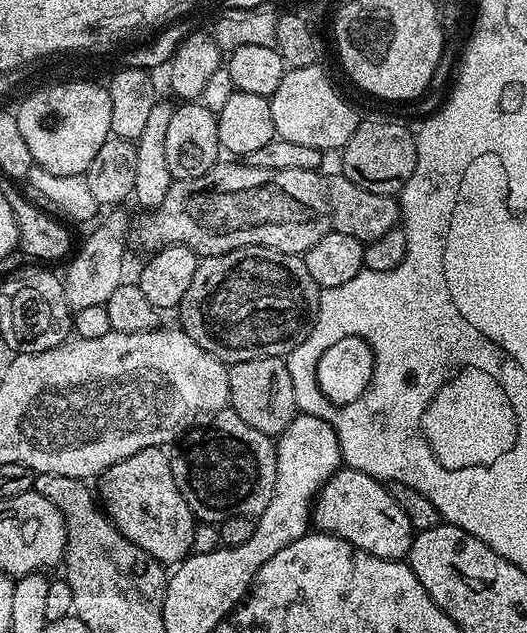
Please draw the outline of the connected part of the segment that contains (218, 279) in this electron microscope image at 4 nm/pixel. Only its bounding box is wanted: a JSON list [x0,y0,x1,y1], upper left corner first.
[176,245,319,363]

